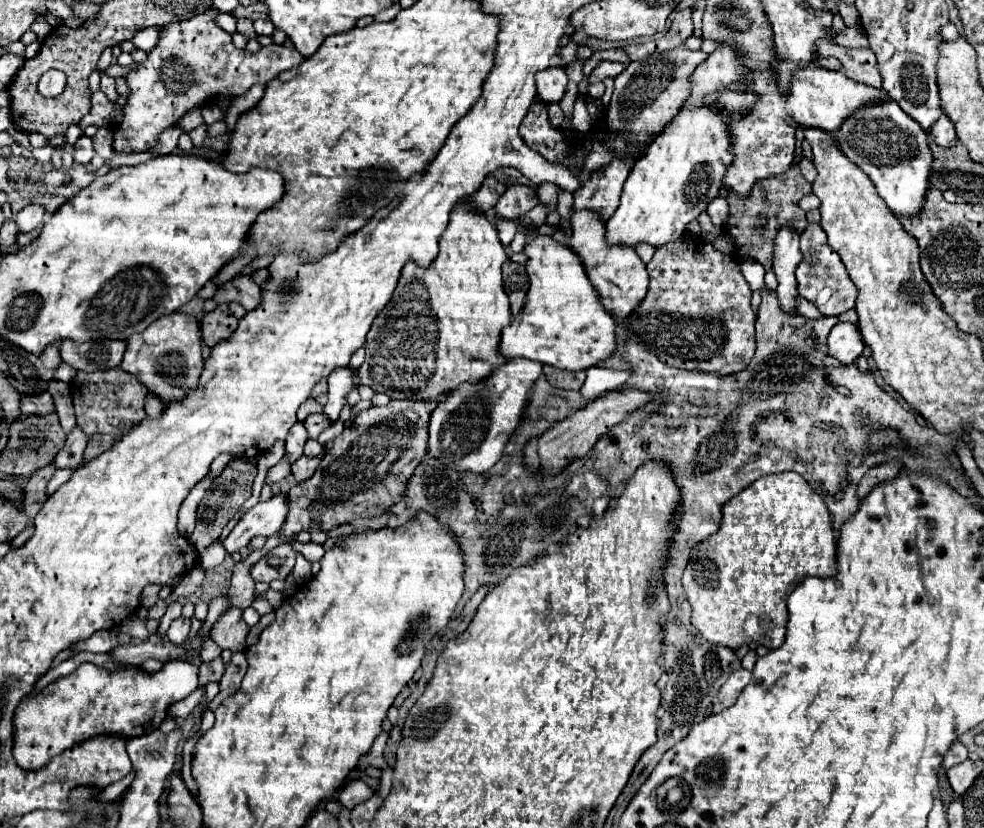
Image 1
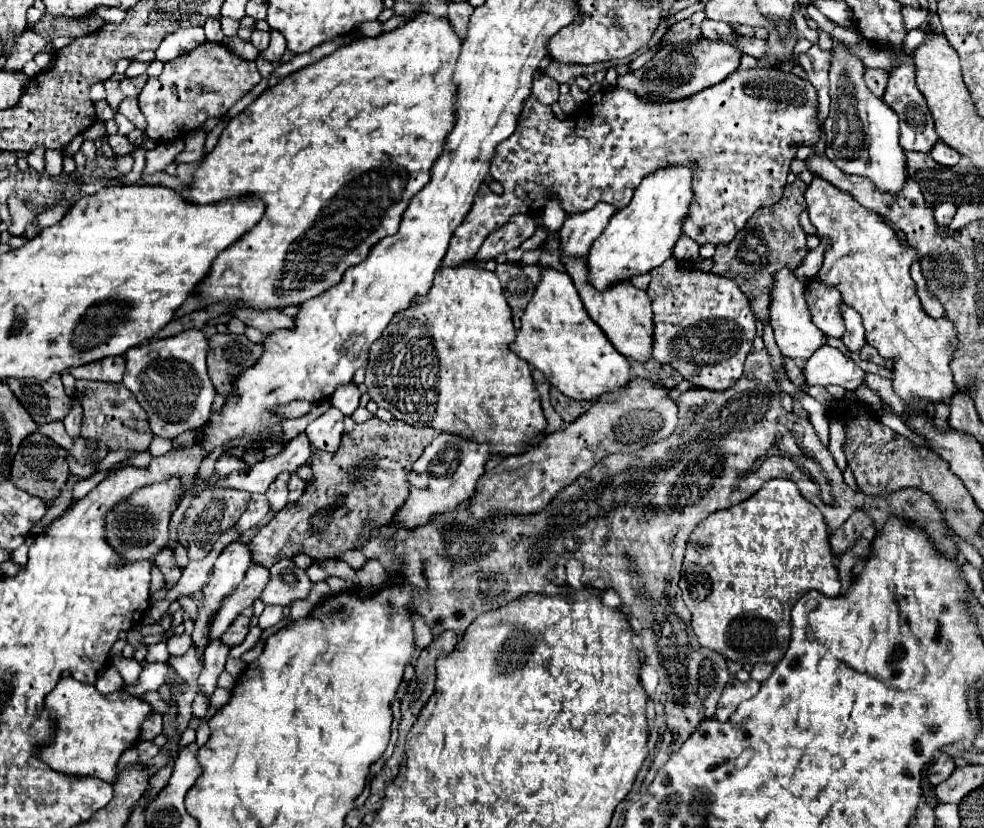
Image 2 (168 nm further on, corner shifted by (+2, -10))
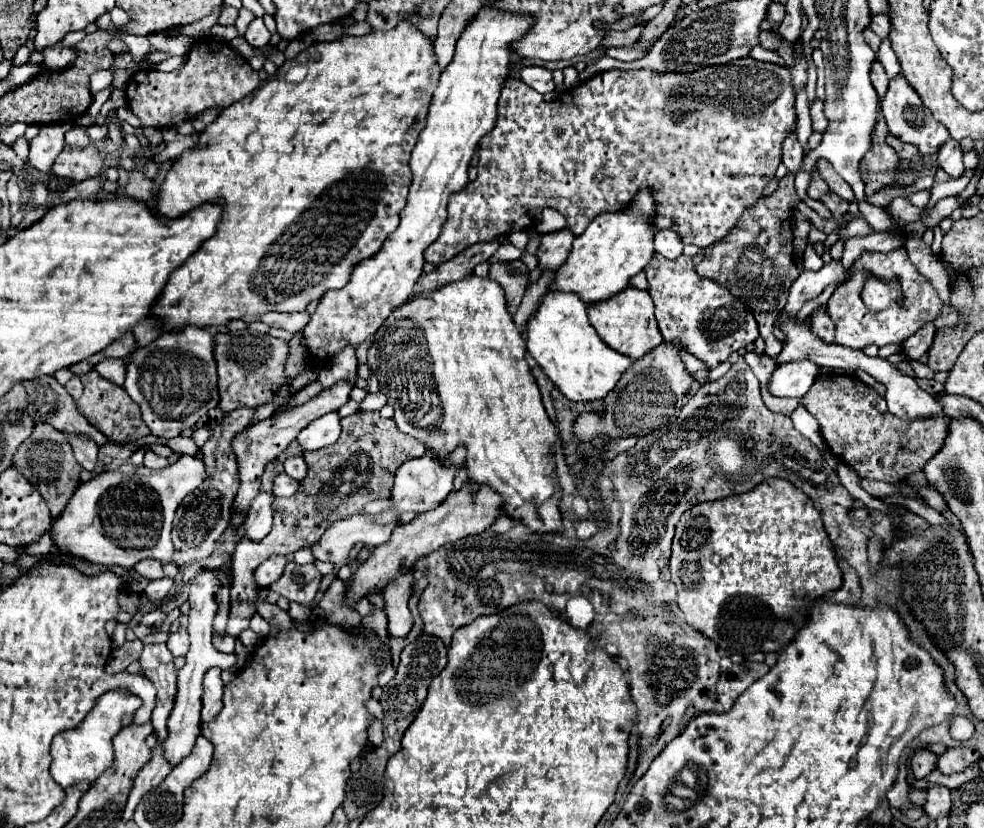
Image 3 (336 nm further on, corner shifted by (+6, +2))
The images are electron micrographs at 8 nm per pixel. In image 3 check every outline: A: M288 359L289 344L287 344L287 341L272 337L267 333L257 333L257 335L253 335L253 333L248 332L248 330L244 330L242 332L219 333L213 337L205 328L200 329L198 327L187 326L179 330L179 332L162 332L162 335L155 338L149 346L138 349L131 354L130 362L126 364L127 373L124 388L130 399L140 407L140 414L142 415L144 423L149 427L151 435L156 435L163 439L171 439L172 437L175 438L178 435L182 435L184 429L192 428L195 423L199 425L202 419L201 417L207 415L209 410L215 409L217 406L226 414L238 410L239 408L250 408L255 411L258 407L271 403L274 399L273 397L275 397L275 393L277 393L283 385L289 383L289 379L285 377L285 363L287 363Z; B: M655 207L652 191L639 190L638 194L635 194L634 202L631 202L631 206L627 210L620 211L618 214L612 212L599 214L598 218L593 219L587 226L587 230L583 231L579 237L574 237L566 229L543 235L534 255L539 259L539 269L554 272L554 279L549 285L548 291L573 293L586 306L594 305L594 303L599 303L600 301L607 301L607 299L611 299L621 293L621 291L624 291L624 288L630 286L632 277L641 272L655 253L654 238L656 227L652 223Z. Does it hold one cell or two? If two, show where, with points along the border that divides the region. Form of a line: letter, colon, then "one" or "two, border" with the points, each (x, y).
A: two, border (214, 337), (213, 353), (217, 372), (218, 405)
B: two, border (575, 237), (570, 244), (570, 250), (565, 260), (554, 272)

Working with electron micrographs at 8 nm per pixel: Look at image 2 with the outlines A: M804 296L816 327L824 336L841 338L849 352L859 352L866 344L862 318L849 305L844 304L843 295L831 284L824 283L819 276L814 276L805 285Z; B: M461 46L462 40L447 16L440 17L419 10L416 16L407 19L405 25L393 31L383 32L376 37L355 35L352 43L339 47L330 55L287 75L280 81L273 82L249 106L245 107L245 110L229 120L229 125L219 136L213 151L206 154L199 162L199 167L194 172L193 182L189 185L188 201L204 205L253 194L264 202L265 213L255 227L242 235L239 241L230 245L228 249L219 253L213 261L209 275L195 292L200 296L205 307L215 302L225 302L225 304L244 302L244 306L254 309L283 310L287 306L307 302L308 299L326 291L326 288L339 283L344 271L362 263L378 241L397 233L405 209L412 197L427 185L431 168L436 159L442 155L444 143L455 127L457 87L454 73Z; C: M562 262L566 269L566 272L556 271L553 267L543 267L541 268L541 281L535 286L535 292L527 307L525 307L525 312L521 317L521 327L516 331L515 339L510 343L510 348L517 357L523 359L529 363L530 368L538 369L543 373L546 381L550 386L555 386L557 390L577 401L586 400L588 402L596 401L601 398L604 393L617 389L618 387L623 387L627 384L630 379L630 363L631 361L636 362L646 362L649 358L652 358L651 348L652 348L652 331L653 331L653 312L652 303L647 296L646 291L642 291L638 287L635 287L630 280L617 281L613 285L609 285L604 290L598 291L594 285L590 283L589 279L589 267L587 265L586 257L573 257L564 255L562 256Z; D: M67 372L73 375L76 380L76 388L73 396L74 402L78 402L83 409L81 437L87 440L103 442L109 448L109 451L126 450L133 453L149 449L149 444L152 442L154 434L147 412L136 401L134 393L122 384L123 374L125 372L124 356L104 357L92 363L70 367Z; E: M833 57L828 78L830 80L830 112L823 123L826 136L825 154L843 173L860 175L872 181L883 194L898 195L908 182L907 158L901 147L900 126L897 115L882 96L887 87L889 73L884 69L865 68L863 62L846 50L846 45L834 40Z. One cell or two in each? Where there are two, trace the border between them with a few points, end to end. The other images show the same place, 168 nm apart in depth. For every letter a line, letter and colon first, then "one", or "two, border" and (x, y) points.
A: two, border (843, 303), (840, 311), (845, 329), (839, 337)
B: one
C: two, border (565, 272), (572, 280), (588, 316), (600, 328), (608, 340), (625, 357), (631, 360)
D: two, border (76, 380), (91, 379), (121, 382)
E: two, border (866, 68), (862, 75), (864, 84), (881, 98)

